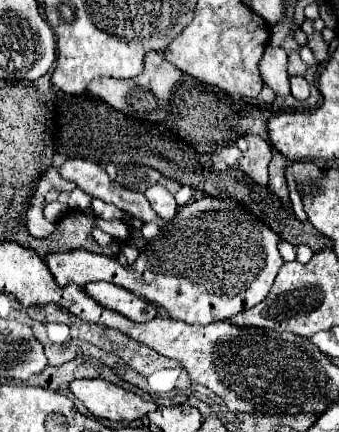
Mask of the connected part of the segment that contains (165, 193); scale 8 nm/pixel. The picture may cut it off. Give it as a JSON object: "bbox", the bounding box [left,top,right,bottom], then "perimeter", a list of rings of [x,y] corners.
{"bbox":[146,185,176,221],"perimeter":[[[152,185],[146,189],[146,197],[152,205],[152,209],[156,211],[156,215],[164,221],[170,221],[176,213],[176,201],[174,197],[170,195],[170,191],[162,185]]]}

